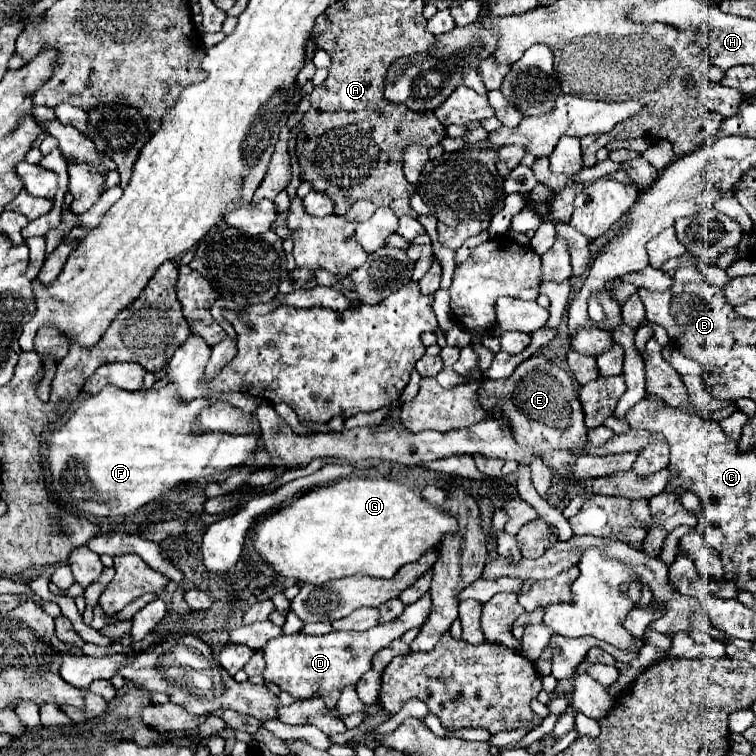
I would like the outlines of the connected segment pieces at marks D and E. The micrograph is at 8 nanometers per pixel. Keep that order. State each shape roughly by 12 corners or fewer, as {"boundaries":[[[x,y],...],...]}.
{"boundaries":[[[430,594],[366,632],[278,636],[264,678],[294,698],[356,684],[418,628]],[[542,354],[504,380],[446,390],[402,404],[414,434],[494,418],[556,478],[588,444],[574,380]]]}

